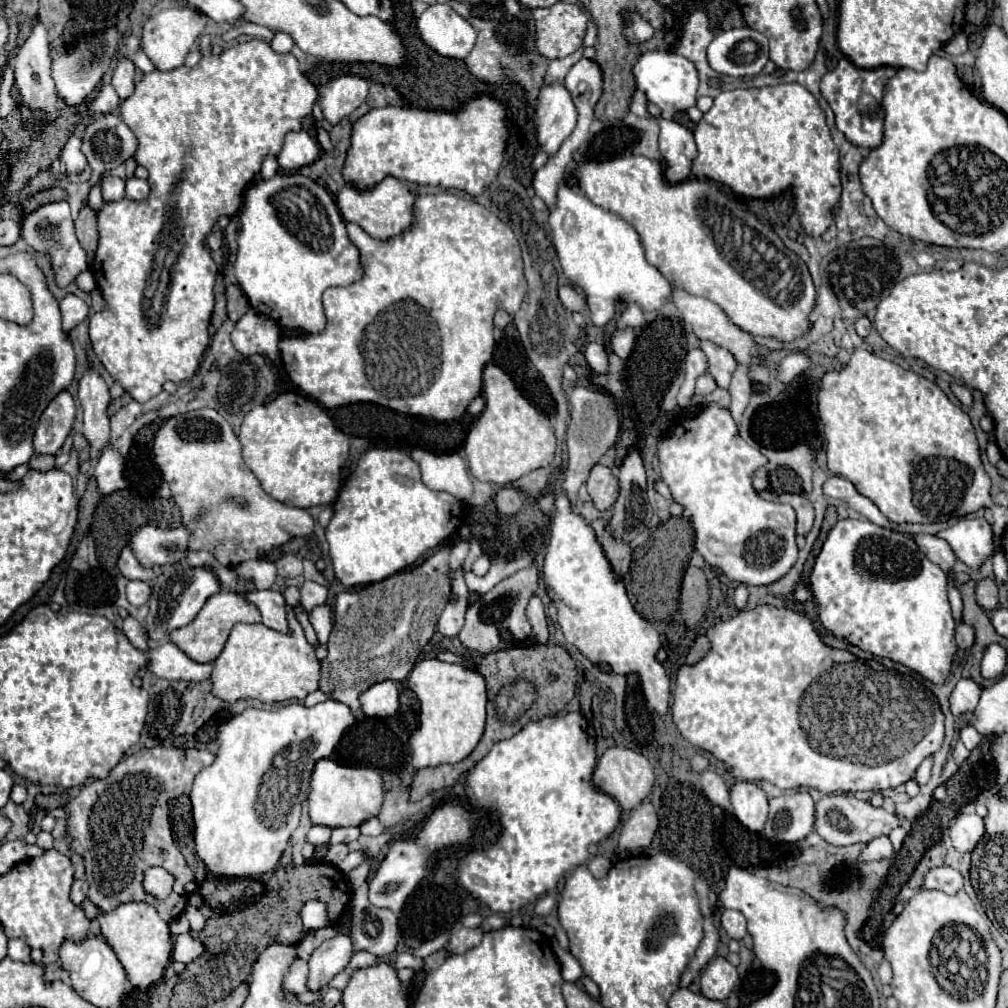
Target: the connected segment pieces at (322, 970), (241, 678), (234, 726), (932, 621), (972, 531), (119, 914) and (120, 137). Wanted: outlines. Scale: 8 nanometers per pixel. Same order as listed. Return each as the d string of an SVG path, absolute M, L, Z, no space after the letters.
M337 935L319 945L307 961L309 963L307 989L309 991L325 989L337 973L347 969L351 955L353 955L353 945L347 935Z
M287 605L285 613L287 613L287 621L289 621L287 633L279 633L265 625L235 625L231 629L231 635L229 635L221 655L213 661L211 683L213 683L213 693L217 693L217 697L221 697L223 701L229 701L229 703L235 703L237 699L259 699L263 703L273 703L273 701L285 701L285 699L303 701L309 693L317 691L319 659L315 657L315 649L305 639L303 627L295 617L293 607Z
M327 699L315 707L305 707L301 703L283 705L279 709L247 707L217 729L215 761L195 775L189 795L195 819L197 855L205 861L211 873L243 879L247 875L263 875L277 867L291 833L299 827L301 807L309 791L315 763L333 753L343 731L353 721L355 715L347 705Z
M841 519L831 529L811 571L811 591L819 607L821 625L835 637L845 637L851 645L879 657L889 657L941 685L951 671L957 645L953 641L955 619L947 601L947 575L929 561L903 533L881 529L865 519Z
M961 517L953 527L941 531L941 537L951 545L957 559L979 569L993 555L993 531L983 517Z
M149 903L119 905L115 911L99 915L97 925L99 925L99 935L103 935L115 949L133 987L147 989L149 985L153 985L163 977L163 971L171 957L173 941L169 933L169 923L159 917L153 905Z
M115 113L95 117L83 133L83 153L93 173L103 175L125 163L137 151L135 133Z

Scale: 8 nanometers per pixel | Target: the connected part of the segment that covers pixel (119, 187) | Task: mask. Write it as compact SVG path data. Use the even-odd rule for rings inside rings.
M105 173L103 179L101 179L101 191L103 191L103 199L107 203L109 201L119 201L125 195L125 181Z

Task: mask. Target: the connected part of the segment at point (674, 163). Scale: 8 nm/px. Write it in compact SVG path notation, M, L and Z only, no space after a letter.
M657 119L657 121L659 121L659 127L661 127L659 151L661 151L661 157L663 157L665 167L667 167L665 177L669 177L669 181L683 181L683 179L689 177L691 163L697 157L697 145L695 145L693 133L677 121L667 121L667 119Z

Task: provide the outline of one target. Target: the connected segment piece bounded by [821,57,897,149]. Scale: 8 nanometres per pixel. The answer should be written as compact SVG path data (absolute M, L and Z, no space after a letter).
M843 57L839 65L821 79L821 95L835 113L835 125L853 145L873 149L873 145L881 143L881 117L885 117L881 109L881 85L885 85L893 73L897 73L893 67L859 69Z

